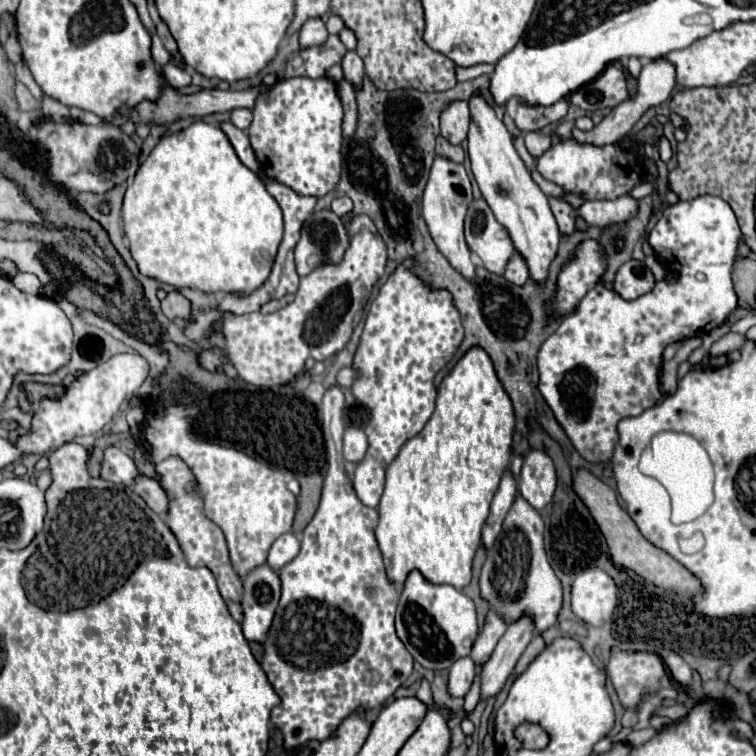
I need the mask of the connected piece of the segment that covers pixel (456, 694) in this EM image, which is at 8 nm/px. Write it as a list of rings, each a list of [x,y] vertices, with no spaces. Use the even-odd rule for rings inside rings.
[[[467,656],[465,660],[457,660],[457,664],[453,664],[453,668],[449,670],[447,690],[453,698],[465,698],[473,680],[475,680],[475,664]]]

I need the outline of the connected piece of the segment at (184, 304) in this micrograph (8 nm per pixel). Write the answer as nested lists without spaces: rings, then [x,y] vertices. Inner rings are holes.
[[[177,290],[167,294],[167,298],[161,302],[161,310],[163,310],[163,314],[169,320],[175,320],[175,318],[189,320],[191,318],[191,304],[189,304],[189,300],[185,296],[181,296]]]

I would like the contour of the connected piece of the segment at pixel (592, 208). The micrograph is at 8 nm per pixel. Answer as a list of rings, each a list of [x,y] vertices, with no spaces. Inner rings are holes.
[[[621,196],[617,200],[593,200],[575,208],[575,216],[583,218],[589,226],[605,228],[611,224],[629,222],[639,210],[639,202],[633,196]]]

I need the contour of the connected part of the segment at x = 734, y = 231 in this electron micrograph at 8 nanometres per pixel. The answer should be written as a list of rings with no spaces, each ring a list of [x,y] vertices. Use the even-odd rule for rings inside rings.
[[[699,196],[689,202],[679,200],[677,204],[667,206],[655,228],[649,232],[647,240],[657,260],[661,260],[667,270],[679,270],[679,278],[675,282],[657,282],[649,294],[639,296],[631,302],[613,298],[613,290],[597,284],[587,292],[579,306],[569,316],[565,316],[549,340],[545,340],[541,352],[537,354],[537,366],[541,372],[539,390],[559,424],[565,428],[573,446],[585,460],[601,464],[609,462],[619,440],[619,420],[639,416],[643,410],[663,400],[663,394],[659,390],[659,368],[665,346],[697,336],[699,332],[703,334],[707,324],[709,330],[721,326],[725,318],[737,308],[737,296],[731,282],[731,266],[739,256],[741,238],[743,234],[739,230],[735,212],[719,196]]]

